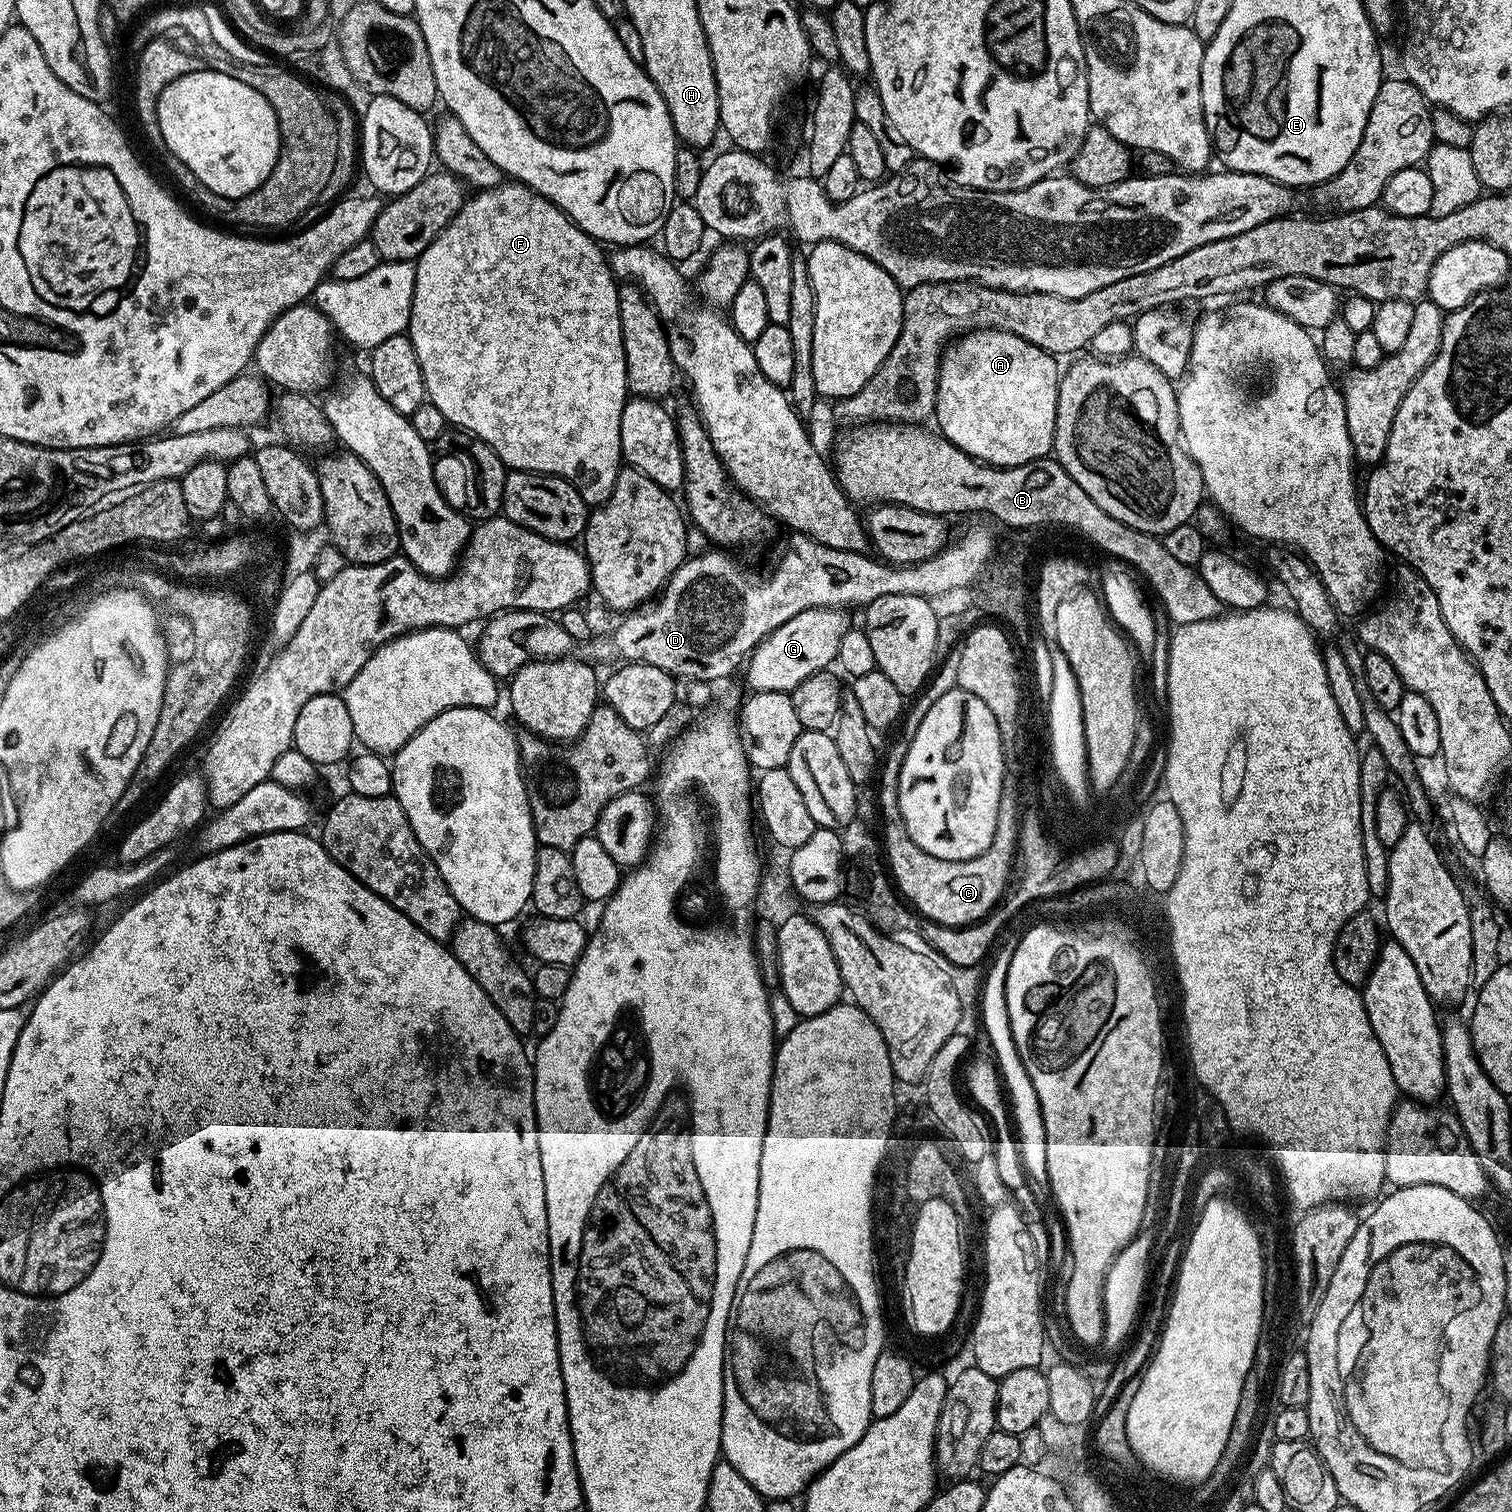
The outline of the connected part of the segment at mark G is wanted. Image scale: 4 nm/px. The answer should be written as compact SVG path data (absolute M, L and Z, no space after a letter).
M811 608L794 614L790 622L782 622L756 645L746 661L748 684L752 692L791 692L815 672L831 669L836 664L838 646L847 634L849 613L843 608Z

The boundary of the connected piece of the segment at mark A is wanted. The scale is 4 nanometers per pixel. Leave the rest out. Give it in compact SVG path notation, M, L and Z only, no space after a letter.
M978 328L974 332L966 332L963 336L953 339L943 349L940 358L940 377L938 378L934 413L935 423L940 423L939 435L949 440L954 446L961 448L973 460L993 468L1017 468L1035 460L1045 459L1053 451L1052 443L1056 433L1056 407L1060 397L1060 378L1062 375L1062 368L1056 364L1059 364L1057 357L1038 346L1034 346L1034 342L1026 342L1026 338L1018 338L1018 334L1010 334L997 328Z

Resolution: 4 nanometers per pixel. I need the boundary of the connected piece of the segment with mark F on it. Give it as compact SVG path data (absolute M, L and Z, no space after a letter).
M503 182L496 188L485 188L477 191L472 196L469 195L465 199L464 204L458 210L458 214L454 214L454 218L444 227L442 234L438 234L438 238L434 238L434 242L430 242L430 246L426 246L426 250L421 256L416 257L414 267L416 270L416 281L414 282L414 294L412 295L412 309L410 310L410 322L406 335L412 339L414 346L414 354L418 354L418 366L422 366L422 378L424 379L424 390L427 399L434 405L438 406L438 410L442 410L445 421L453 429L463 430L469 436L477 436L482 442L486 442L498 454L498 458L509 469L518 472L541 472L547 476L561 476L563 480L569 480L570 483L578 490L578 494L582 494L582 498L589 506L599 506L604 504L610 498L610 494L616 485L616 479L622 467L622 457L620 455L620 427L622 426L622 410L624 403L630 398L628 391L628 375L626 374L626 354L622 346L622 322L618 314L618 287L617 277L612 274L612 265L609 257L604 256L605 249L601 247L598 241L592 236L587 236L583 230L574 223L557 204L551 202L544 196L539 196L532 188L519 182Z

